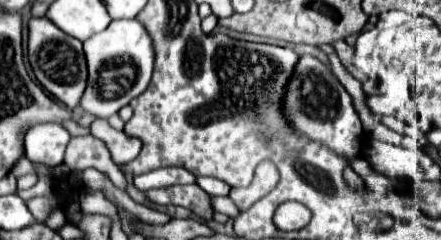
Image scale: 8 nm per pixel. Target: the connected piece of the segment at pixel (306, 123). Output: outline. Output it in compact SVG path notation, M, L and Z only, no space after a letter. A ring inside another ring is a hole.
M310 55L300 57L296 71L292 75L292 81L288 85L284 111L290 117L292 125L298 131L306 133L310 139L322 141L326 147L330 147L332 151L336 151L346 159L358 157L362 149L362 135L364 135L360 117L352 107L350 95L334 77L330 67L320 63L316 57L310 57Z

